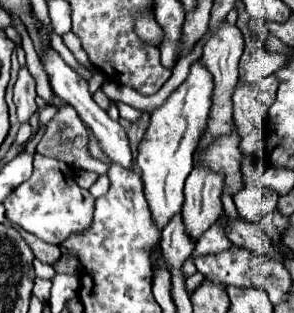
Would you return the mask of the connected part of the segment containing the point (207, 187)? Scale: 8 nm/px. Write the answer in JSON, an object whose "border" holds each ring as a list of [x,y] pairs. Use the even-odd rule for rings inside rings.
{"border":[[[193,166],[185,182],[185,204],[181,212],[185,232],[193,242],[197,242],[199,236],[223,214],[221,188],[223,176]]]}

